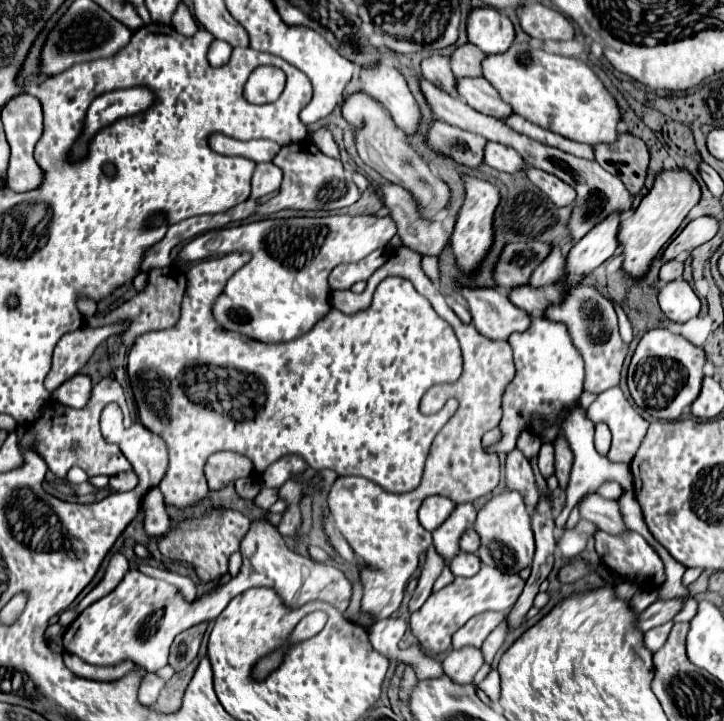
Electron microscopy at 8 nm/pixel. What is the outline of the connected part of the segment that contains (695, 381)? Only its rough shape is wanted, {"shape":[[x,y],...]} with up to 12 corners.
{"shape":[[668,329],[640,339],[630,395],[678,419],[700,395],[704,351]]}

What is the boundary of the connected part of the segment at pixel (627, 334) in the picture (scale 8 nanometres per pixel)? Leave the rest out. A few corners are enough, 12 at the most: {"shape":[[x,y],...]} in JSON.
{"shape":[[618,305],[616,313],[620,319],[620,337],[626,345],[632,341],[630,321]]}

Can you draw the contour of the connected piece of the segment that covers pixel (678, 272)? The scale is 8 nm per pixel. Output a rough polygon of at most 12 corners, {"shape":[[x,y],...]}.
{"shape":[[672,259],[662,265],[662,281],[680,279],[684,261]]}

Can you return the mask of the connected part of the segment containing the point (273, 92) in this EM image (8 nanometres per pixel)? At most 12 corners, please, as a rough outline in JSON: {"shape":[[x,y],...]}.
{"shape":[[260,65],[248,77],[244,97],[272,103],[280,97],[286,75]]}

